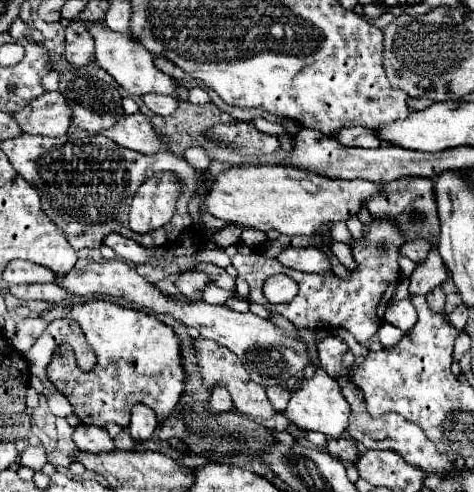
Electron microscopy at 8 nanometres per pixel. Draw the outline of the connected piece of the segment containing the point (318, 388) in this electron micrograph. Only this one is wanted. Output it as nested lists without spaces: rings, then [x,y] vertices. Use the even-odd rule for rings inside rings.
[[[300,329],[299,333],[301,333],[300,336],[303,341],[306,342],[309,350],[308,353],[316,362],[317,368],[315,377],[313,377],[313,379],[305,379],[303,387],[291,395],[285,413],[287,413],[289,421],[291,421],[293,425],[297,425],[299,429],[305,429],[305,431],[321,431],[321,433],[325,433],[325,435],[329,435],[329,437],[339,437],[339,435],[345,431],[347,423],[349,423],[349,413],[351,413],[349,403],[347,403],[347,399],[343,397],[341,387],[337,385],[337,381],[335,381],[333,377],[329,377],[327,371],[321,367],[316,344],[314,343],[315,332],[308,329]]]

